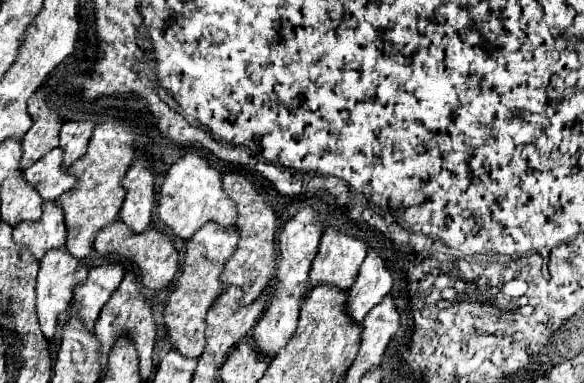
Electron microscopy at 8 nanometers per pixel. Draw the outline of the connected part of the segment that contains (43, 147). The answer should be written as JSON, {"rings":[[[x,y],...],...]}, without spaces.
{"rings":[[[38,90],[36,94],[28,102],[28,112],[34,120],[34,126],[24,134],[24,140],[22,140],[24,154],[22,154],[20,168],[24,168],[24,170],[28,166],[32,166],[48,150],[58,146],[60,128],[64,124],[62,118],[46,104],[46,92]]]}

